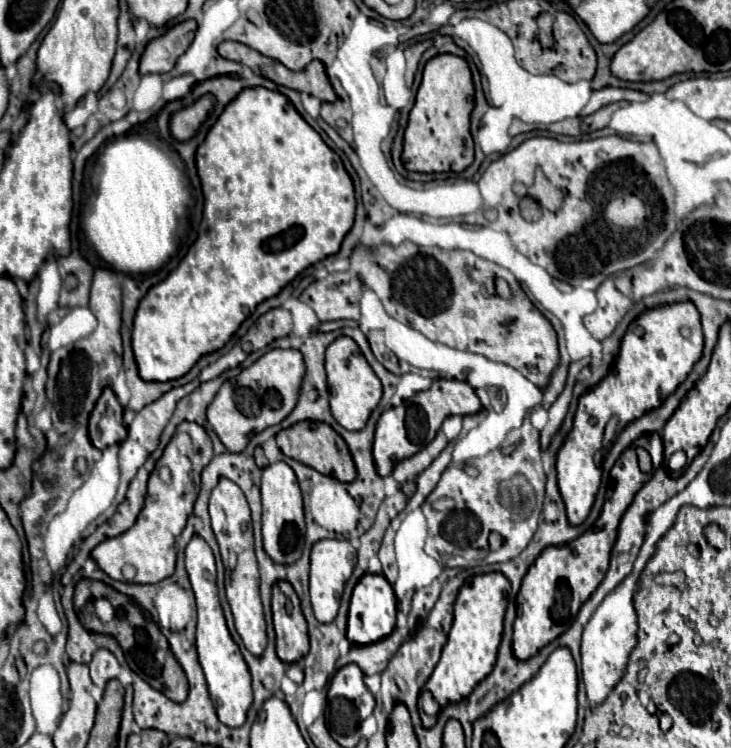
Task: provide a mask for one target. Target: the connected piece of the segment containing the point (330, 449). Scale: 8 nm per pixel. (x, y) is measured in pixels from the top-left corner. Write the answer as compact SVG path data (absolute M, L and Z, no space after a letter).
M312 420L298 422L298 424L278 432L276 442L284 456L306 464L324 476L332 476L340 482L352 482L356 478L356 468L354 468L354 462L352 462L352 456L348 452L344 438L324 422L312 422Z

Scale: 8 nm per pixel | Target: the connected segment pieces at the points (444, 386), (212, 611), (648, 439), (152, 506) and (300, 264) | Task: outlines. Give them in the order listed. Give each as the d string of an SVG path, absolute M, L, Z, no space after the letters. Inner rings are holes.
M436 380L432 384L432 388L428 388L426 392L418 392L410 400L404 400L402 406L386 410L376 424L374 448L372 448L374 466L376 466L378 476L380 478L390 476L398 462L402 462L402 460L418 454L422 448L426 448L434 440L444 418L454 416L454 414L468 416L468 414L476 414L480 410L482 410L482 404L480 404L476 392L466 382L460 382L460 380Z
M192 538L185 549L185 568L192 582L192 590L196 596L197 626L196 626L196 650L200 666L204 670L210 698L216 706L218 718L222 724L236 728L246 722L246 712L252 704L252 686L250 686L250 672L248 666L232 640L226 620L222 614L218 588L216 588L216 566L214 566L214 554L210 546L202 538Z
M644 434L642 438L638 438L634 442L634 446L640 446L644 450L648 450L648 454L654 460L654 468L660 468L664 462L664 446L662 446L662 438L658 434Z
M182 422L176 428L176 434L186 432L192 438L192 454L180 454L176 448L176 438L164 448L162 458L156 462L156 470L148 478L148 494L146 504L136 520L136 524L116 538L108 538L92 550L92 558L110 578L122 580L122 566L132 564L136 568L136 584L156 584L168 576L172 576L176 565L174 538L184 530L188 516L192 514L192 506L200 492L200 474L204 466L212 460L212 442L202 426L196 422ZM168 466L172 474L172 482L164 484L158 478L158 468Z
M246 88L246 90L242 90L224 108L224 112L218 116L216 124L210 128L206 140L198 148L196 168L198 168L198 178L202 182L202 192L204 192L203 216L196 242L190 246L188 254L178 264L178 268L174 272L170 272L166 280L162 280L160 284L152 286L152 290L148 290L148 294L142 298L142 302L138 306L138 312L136 312L136 318L134 318L132 348L134 348L140 378L144 378L146 382L178 380L178 378L182 378L184 374L190 372L190 368L200 360L200 356L220 350L232 338L232 334L240 328L240 324L256 310L256 306L260 302L280 294L280 290L286 284L290 284L302 270L306 270L312 264L336 254L342 246L344 236L350 232L350 228L354 224L356 212L354 184L352 184L348 172L344 170L340 156L324 144L320 134L296 112L292 102L286 96L282 96L280 92L272 92L272 90L266 90L266 88Z

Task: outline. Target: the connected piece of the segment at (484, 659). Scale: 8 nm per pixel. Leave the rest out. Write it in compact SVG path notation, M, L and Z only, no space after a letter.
M500 572L476 574L464 582L454 602L454 622L448 634L448 642L442 650L442 658L434 668L426 690L436 698L440 708L450 702L460 702L472 694L476 684L486 678L496 662L496 652L502 636L502 620L506 610L508 580Z

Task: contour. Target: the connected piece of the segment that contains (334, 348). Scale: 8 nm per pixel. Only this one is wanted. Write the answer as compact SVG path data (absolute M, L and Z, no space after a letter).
M348 336L336 338L326 350L326 374L330 388L330 408L336 422L346 430L362 430L382 398L382 384L356 342Z

